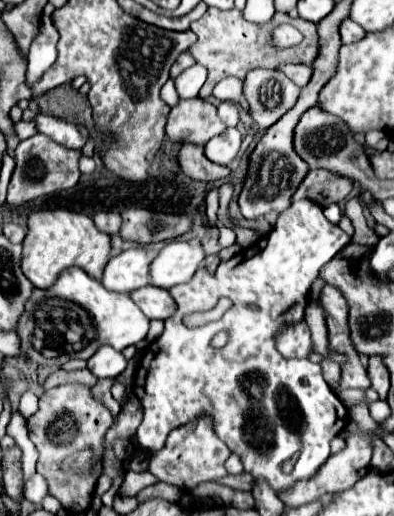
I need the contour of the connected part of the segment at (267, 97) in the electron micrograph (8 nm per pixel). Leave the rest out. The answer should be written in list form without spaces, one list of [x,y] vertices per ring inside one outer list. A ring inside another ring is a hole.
[[[254,69],[244,79],[250,117],[260,129],[274,125],[298,99],[298,85],[274,69]]]

